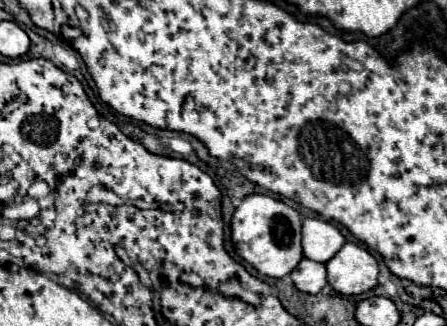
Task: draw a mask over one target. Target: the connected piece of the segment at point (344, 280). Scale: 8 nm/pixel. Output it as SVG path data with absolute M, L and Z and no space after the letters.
M345 243L339 253L327 261L327 281L341 295L359 295L377 287L379 263L357 243Z

